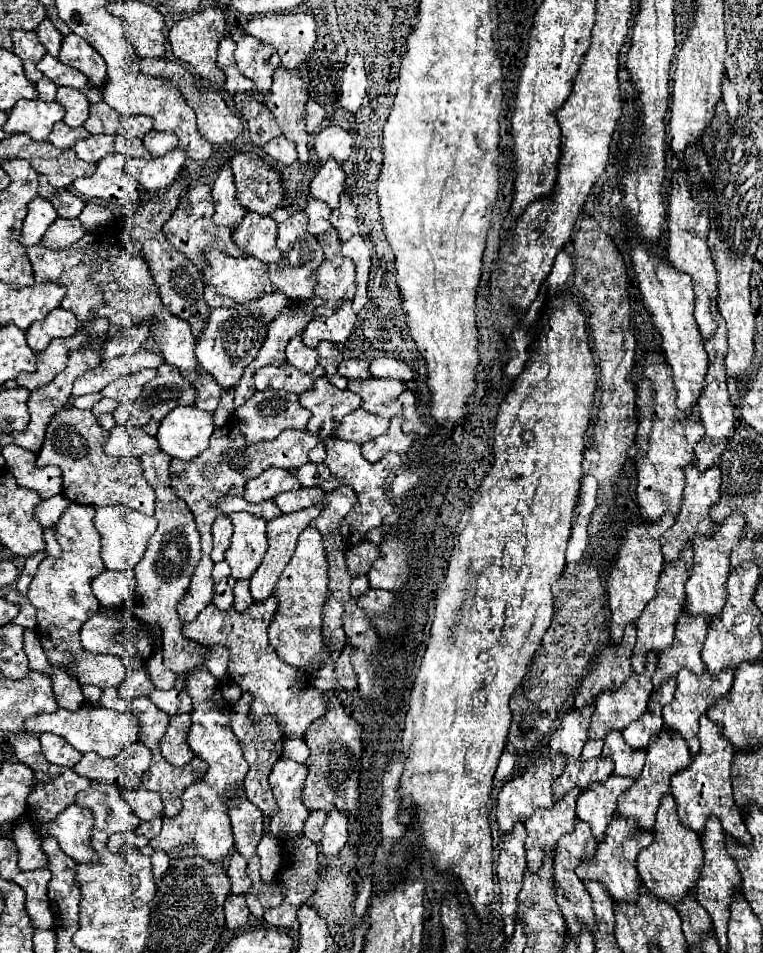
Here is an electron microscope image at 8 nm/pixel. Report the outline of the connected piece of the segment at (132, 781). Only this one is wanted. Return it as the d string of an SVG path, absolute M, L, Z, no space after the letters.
M136 741L112 759L100 757L98 753L84 753L82 761L72 769L86 779L118 785L118 789L138 789L150 757L152 751L142 741Z

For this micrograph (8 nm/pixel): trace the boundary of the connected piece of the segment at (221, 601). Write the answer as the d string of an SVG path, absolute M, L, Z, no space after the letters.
M226 577L220 583L216 583L216 587L214 587L216 597L214 597L212 603L218 609L224 611L224 609L232 609L234 607L234 583L236 583L234 577Z

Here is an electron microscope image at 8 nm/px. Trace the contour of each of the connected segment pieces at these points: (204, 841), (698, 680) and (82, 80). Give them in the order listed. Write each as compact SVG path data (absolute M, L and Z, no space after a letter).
M194 669L192 673L186 675L186 691L190 693L194 703L192 725L188 731L188 745L200 759L208 763L208 771L198 783L190 785L182 793L182 805L184 805L182 811L172 819L164 817L162 831L150 841L150 845L154 849L166 851L170 859L202 855L210 861L222 861L234 845L234 835L228 817L228 803L230 799L238 797L236 793L246 779L248 763L242 757L238 737L232 733L230 707L222 697L222 685L206 669Z
M726 669L724 673L720 673L720 677L710 677L708 673L704 673L702 677L696 677L692 675L690 671L680 671L678 677L676 677L676 683L678 683L678 689L676 689L676 695L674 695L674 701L668 703L664 709L662 709L662 717L666 721L666 727L672 731L672 733L678 733L690 747L690 753L696 755L700 751L700 745L698 745L698 721L702 715L708 713L708 709L718 703L722 697L726 697L726 693L730 693L732 689L732 681L734 681L734 671Z
M46 55L42 57L42 61L36 65L38 71L42 71L48 79L52 79L56 85L66 85L66 87L74 87L78 91L84 91L88 87L88 77L84 73L80 73L74 67L66 67L64 63L60 63L56 57Z

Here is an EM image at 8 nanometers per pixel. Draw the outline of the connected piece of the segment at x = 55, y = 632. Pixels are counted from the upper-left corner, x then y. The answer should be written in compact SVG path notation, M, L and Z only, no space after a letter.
M70 503L70 507L62 513L60 521L56 523L56 539L62 547L62 555L60 559L44 559L38 565L38 571L30 583L28 601L36 607L36 635L50 665L60 665L60 669L72 673L78 685L96 685L106 689L120 687L128 675L128 667L124 665L122 657L84 653L84 649L80 649L80 629L100 609L90 583L104 571L104 563L100 559L100 535L92 525L92 515L92 505L78 503Z

